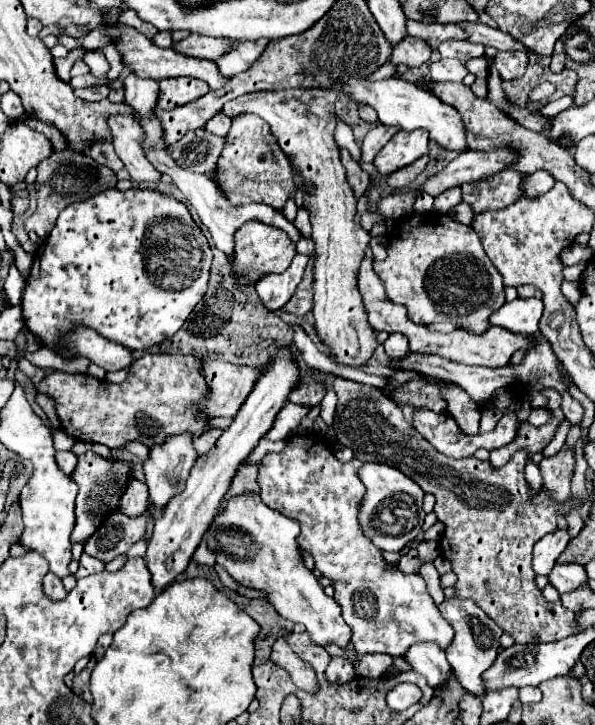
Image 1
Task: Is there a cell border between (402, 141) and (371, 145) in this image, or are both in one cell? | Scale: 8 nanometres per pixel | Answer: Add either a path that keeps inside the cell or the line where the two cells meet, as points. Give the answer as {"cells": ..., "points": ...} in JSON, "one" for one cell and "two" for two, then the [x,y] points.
{"cells":"two","points":[[373,163],[378,153],[399,130]]}

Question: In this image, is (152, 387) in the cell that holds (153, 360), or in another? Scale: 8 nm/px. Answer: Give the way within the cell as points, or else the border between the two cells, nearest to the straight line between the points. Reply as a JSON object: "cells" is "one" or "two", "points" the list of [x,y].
{"cells":"one","points":[[155,372]]}

